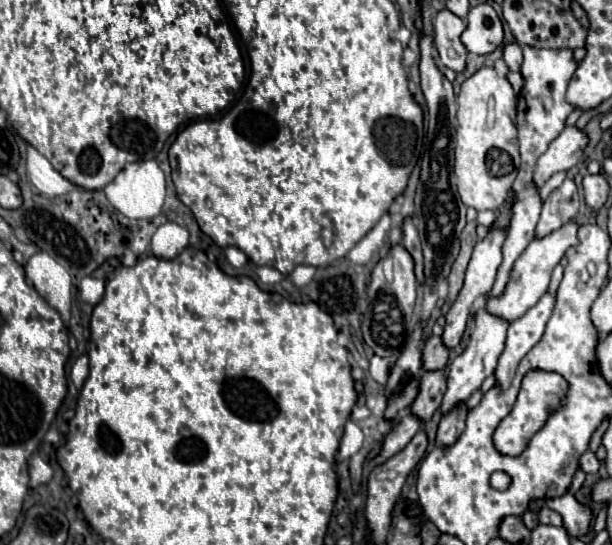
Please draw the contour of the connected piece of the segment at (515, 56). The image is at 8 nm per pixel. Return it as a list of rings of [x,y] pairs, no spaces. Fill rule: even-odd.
[[[511,43],[511,45],[503,47],[503,59],[505,59],[509,71],[519,71],[521,69],[521,61],[523,61],[521,47],[517,43]]]

